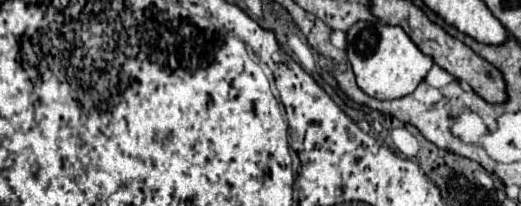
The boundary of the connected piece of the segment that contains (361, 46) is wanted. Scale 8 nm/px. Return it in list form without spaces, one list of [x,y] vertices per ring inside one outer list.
[[[357,21],[347,31],[345,53],[361,91],[381,101],[411,95],[433,67],[433,59],[423,55],[401,27],[381,25],[381,23]]]

